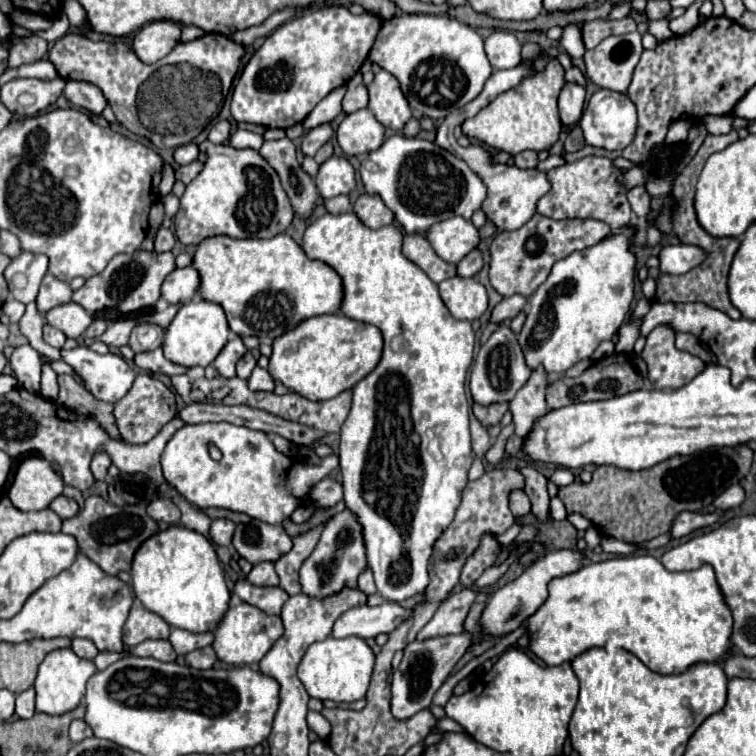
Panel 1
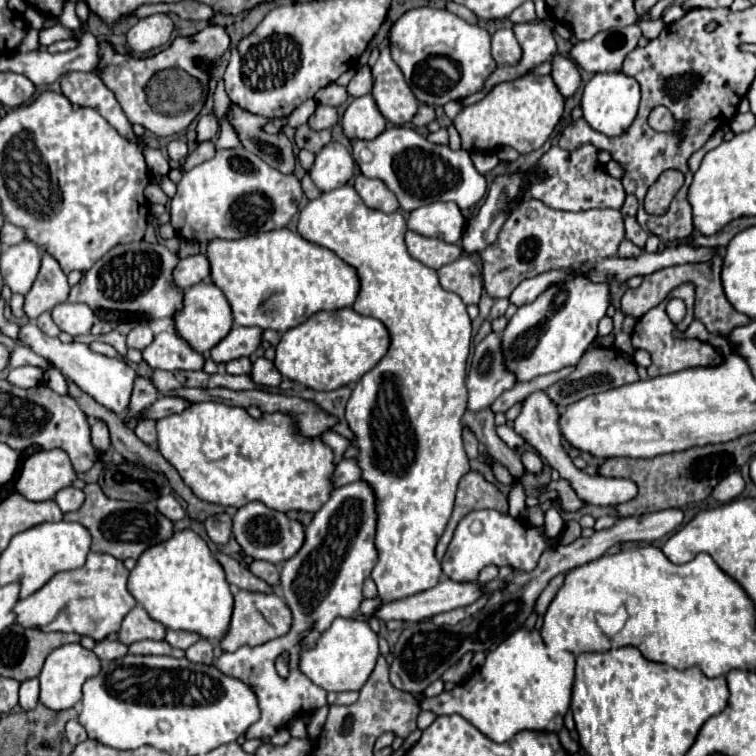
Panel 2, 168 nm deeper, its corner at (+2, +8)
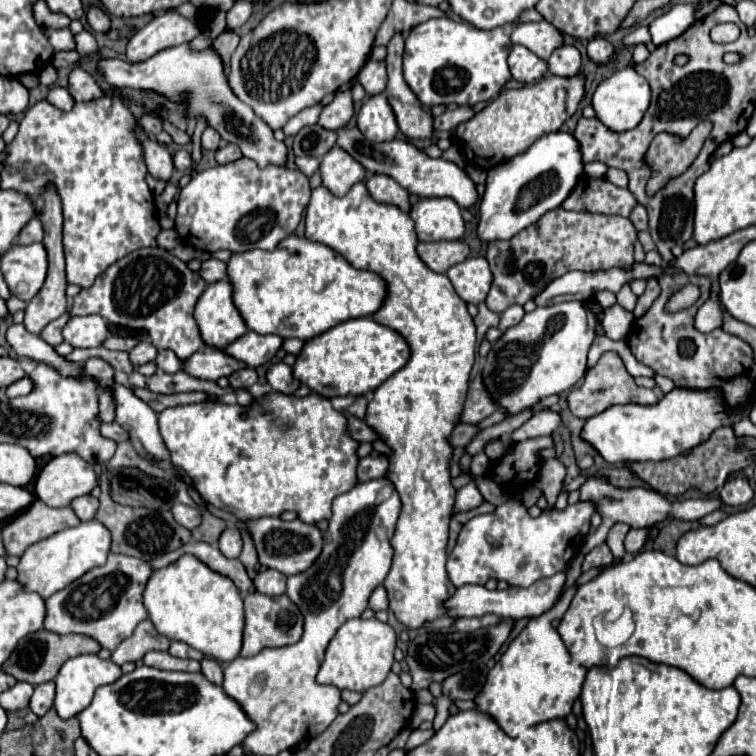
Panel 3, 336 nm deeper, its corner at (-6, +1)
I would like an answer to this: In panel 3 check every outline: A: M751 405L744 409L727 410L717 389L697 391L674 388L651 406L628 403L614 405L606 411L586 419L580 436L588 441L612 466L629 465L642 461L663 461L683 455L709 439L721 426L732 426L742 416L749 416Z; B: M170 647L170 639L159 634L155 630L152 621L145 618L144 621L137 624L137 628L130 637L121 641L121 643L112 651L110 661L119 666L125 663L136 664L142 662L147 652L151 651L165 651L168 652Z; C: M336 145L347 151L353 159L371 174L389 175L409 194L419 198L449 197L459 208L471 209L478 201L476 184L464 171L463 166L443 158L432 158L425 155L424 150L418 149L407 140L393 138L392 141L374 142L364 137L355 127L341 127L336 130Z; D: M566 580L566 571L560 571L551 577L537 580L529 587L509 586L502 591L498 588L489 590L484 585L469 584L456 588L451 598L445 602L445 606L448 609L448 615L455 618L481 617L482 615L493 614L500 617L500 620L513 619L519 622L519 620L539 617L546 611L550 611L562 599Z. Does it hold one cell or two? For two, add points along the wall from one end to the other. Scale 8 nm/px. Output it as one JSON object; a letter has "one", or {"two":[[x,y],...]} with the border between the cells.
{"A":"one","B":"one","C":"one","D":"one"}

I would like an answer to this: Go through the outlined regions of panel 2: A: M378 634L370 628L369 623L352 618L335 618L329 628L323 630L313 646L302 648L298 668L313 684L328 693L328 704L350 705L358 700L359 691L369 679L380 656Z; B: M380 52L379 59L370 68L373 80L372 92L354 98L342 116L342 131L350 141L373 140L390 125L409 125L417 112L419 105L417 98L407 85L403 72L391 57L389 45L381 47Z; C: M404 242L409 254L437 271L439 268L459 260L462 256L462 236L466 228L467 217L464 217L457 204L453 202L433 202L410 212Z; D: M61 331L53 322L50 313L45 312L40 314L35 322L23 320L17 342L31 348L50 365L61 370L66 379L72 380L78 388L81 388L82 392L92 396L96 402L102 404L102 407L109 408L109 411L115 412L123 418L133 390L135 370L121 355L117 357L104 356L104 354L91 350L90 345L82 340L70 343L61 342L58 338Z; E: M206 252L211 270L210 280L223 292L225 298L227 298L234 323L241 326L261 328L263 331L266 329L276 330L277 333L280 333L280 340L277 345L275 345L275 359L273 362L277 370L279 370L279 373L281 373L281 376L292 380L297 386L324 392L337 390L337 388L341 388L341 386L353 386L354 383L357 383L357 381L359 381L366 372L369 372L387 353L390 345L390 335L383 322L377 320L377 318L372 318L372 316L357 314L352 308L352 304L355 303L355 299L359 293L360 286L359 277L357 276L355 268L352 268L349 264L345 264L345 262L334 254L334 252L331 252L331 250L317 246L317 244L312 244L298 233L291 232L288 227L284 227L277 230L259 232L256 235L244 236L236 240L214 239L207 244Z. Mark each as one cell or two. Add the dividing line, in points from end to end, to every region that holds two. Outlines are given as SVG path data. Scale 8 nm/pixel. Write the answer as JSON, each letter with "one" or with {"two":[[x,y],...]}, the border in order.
{"A":{"two":[[358,691],[345,690],[330,691],[328,693]]},"B":{"two":[[369,93],[372,95],[378,111],[389,125]]},"C":{"two":[[408,230],[410,229],[429,237],[442,238],[449,243],[460,244]]},"D":{"two":[[35,322],[43,332],[57,337]]},"E":{"two":[[351,307],[346,306],[331,310],[320,309],[298,324],[280,333]]}}

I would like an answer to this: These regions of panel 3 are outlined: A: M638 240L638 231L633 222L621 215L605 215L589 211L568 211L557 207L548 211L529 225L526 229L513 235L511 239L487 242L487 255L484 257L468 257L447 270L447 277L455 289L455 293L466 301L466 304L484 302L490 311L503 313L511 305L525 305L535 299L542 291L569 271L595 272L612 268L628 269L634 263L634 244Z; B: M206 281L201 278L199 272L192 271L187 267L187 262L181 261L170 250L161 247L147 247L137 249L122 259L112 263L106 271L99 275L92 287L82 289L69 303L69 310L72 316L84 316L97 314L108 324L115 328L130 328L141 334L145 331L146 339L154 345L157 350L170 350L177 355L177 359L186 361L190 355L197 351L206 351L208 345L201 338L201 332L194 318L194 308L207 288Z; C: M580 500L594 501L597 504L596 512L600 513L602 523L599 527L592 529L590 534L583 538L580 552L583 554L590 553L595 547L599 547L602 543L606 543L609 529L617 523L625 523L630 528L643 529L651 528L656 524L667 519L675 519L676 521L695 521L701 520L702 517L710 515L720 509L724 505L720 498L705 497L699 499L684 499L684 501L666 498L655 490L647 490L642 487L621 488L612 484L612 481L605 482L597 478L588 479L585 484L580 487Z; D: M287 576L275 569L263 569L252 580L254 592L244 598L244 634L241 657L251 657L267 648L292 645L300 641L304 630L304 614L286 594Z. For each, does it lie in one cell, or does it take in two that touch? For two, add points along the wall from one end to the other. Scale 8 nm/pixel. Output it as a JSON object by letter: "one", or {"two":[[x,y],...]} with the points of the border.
{"A":{"two":[[485,256],[492,278],[484,301]]},"B":"one","C":"one","D":{"two":[[254,592],[258,591],[271,596],[285,594]]}}

